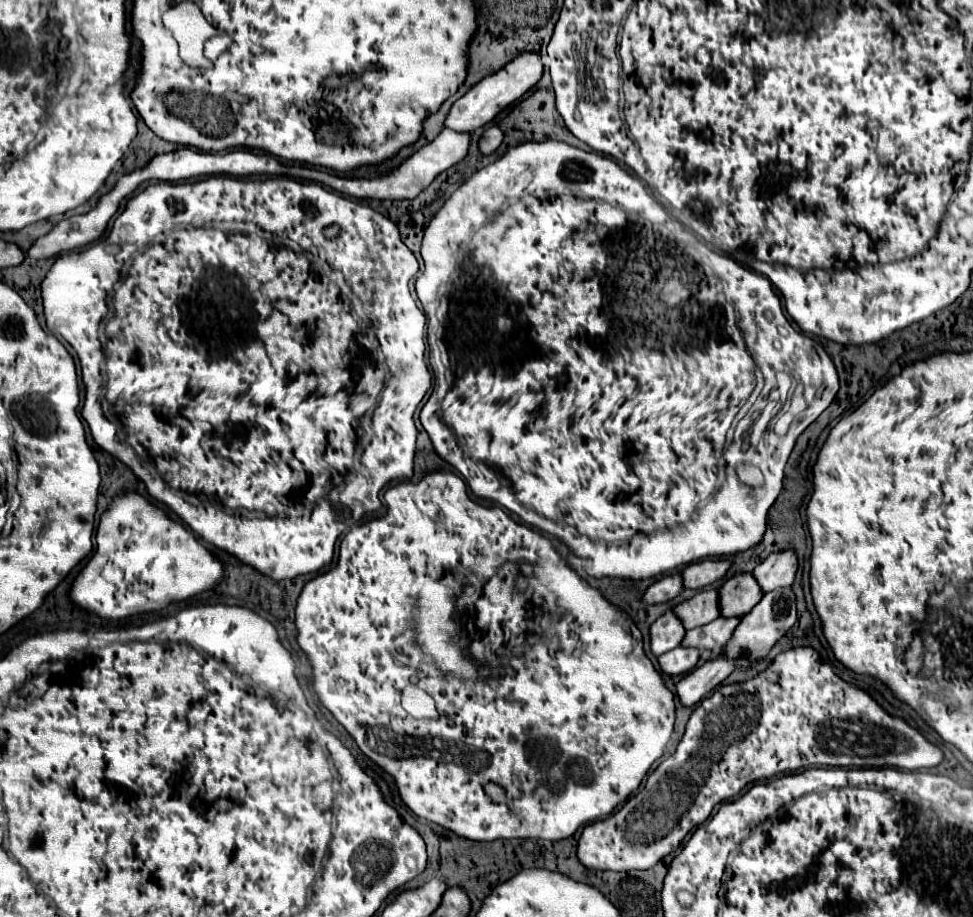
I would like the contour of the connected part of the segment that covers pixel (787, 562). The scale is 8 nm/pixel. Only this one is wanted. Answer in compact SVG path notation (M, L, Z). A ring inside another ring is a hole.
M793 551L771 553L763 563L753 569L753 577L763 593L779 587L791 587L797 573L797 555Z

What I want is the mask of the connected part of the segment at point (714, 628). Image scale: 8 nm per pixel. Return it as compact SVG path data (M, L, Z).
M719 617L719 619L707 623L703 627L687 631L681 645L693 647L699 651L705 649L705 651L717 653L725 645L725 641L731 637L731 631L735 629L735 625L739 625L739 617L731 617L731 619Z

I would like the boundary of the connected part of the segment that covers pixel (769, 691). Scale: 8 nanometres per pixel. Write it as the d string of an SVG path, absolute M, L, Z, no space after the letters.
M795 647L795 649L789 649L789 651L783 651L777 655L777 659L769 665L769 669L765 669L763 673L759 673L757 677L745 681L745 683L733 683L733 685L725 685L725 687L719 687L715 689L713 695L705 697L703 703L699 703L691 717L689 717L689 723L687 723L687 731L683 735L683 739L679 741L677 745L677 751L675 755L671 755L669 759L665 759L647 779L647 785L643 787L643 791L639 791L637 795L629 797L625 801L625 805L615 811L613 815L609 815L607 819L601 819L601 821L595 821L591 825L587 825L583 829L583 835L579 839L579 847L577 847L577 855L579 855L579 861L585 865L585 867L591 867L591 869L611 869L611 871L631 871L631 869L651 869L653 865L657 865L663 857L667 857L669 853L677 851L681 841L685 839L685 835L701 825L713 811L715 805L723 803L723 801L729 801L733 799L735 795L741 793L741 789L753 781L761 781L761 779L769 779L769 777L775 777L779 773L793 773L793 771L799 771L799 769L805 769L809 765L829 765L829 767L899 767L899 769L929 769L929 767L935 767L943 761L943 753L937 745L929 743L917 729L909 727L903 719L897 719L897 717L889 717L865 691L861 691L859 687L855 685L849 685L845 681L841 681L831 665L823 665L817 651L813 647Z

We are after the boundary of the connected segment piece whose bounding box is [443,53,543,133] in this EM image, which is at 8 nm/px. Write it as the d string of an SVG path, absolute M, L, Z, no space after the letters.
M523 53L509 61L505 67L501 67L497 73L487 75L483 81L475 83L461 99L457 99L445 117L443 127L451 129L455 133L473 133L477 127L487 125L499 111L503 111L513 101L521 99L543 75L543 63L537 53Z

